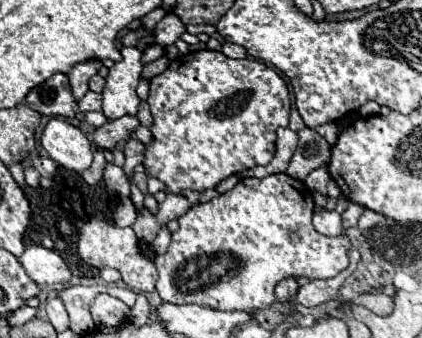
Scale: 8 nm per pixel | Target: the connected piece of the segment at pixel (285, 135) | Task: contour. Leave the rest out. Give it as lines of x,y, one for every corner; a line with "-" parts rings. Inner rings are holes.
279,127
277,129
277,151
275,151
275,157
271,159
269,165
265,165
263,169
261,167
253,167
245,173
241,173
243,177
267,177
271,173
281,173
287,169
291,157
293,157
293,151
297,147
297,133
291,131
289,127

